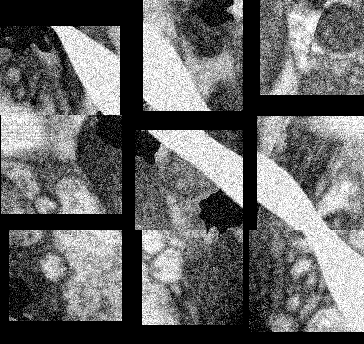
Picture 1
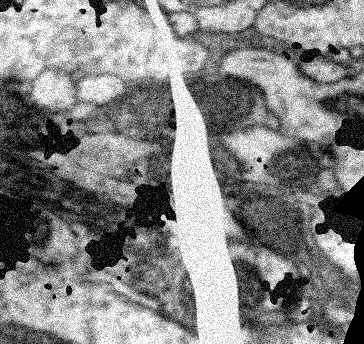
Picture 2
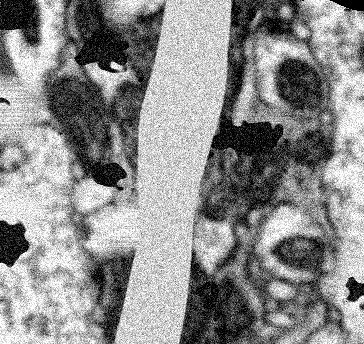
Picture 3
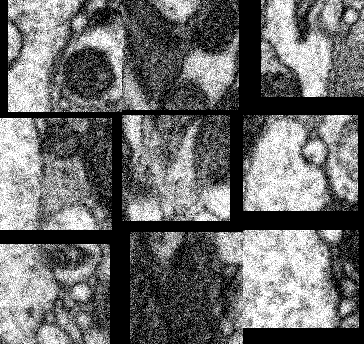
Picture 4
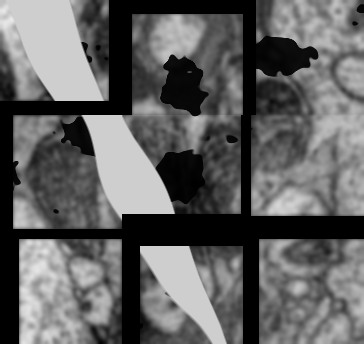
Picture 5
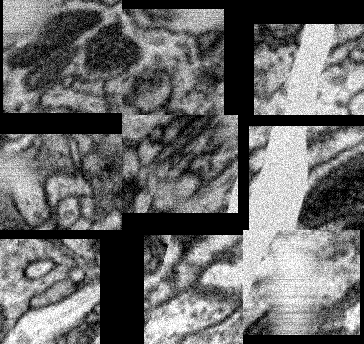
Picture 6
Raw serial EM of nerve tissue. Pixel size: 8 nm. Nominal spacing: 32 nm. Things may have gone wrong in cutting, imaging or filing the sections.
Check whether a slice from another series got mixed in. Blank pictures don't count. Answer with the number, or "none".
6

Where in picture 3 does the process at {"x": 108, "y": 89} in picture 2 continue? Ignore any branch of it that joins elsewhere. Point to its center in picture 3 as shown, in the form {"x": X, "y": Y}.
{"x": 91, "y": 193}

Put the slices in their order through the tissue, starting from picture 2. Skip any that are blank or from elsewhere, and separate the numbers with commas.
2, 1, 4, 5, 3

